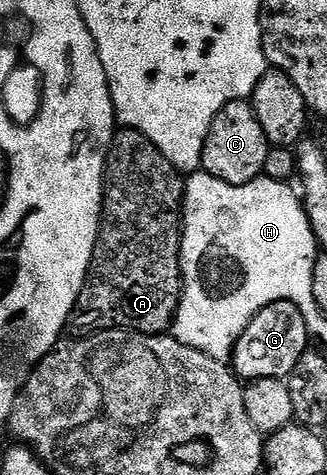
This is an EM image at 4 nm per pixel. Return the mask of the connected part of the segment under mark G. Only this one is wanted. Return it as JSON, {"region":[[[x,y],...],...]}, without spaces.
{"region":[[[270,303],[234,342],[232,370],[243,381],[286,379],[292,373],[292,369],[296,369],[296,361],[300,361],[310,342],[310,332],[306,330],[304,317],[295,303]]]}

